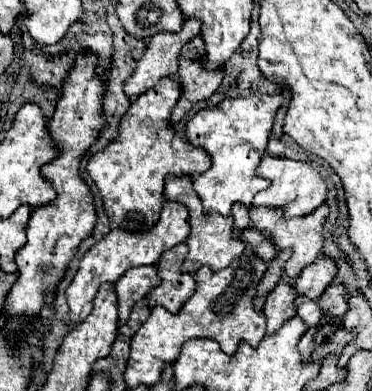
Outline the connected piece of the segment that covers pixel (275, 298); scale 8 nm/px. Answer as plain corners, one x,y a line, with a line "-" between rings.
281,279
277,287
269,293
265,309
263,309
267,317
267,335
275,333
287,319
291,319
297,313
295,297
297,297
297,291
285,279

